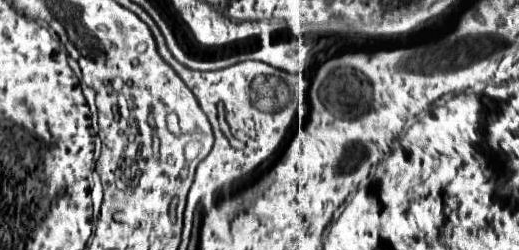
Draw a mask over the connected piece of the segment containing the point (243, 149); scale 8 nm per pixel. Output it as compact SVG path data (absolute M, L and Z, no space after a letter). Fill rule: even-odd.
M152 24L150 30L156 38L160 56L176 70L176 74L184 80L184 84L194 92L194 96L198 98L202 110L206 112L206 116L212 124L214 136L216 136L212 152L196 168L196 178L194 178L194 184L192 184L192 190L190 190L190 200L200 200L202 202L206 196L214 196L214 192L218 192L220 188L230 186L234 180L246 176L260 162L264 162L270 154L274 154L274 150L280 146L288 126L292 124L294 114L296 114L298 108L290 106L290 108L282 108L280 112L268 112L268 110L258 110L258 108L252 106L250 96L248 96L252 78L258 76L258 74L280 74L282 76L282 72L272 68L270 64L242 62L242 64L234 64L226 70L190 70L170 54L158 26ZM224 106L226 106L226 119ZM230 130L232 130L232 134ZM192 196L196 196L196 198L192 198Z

